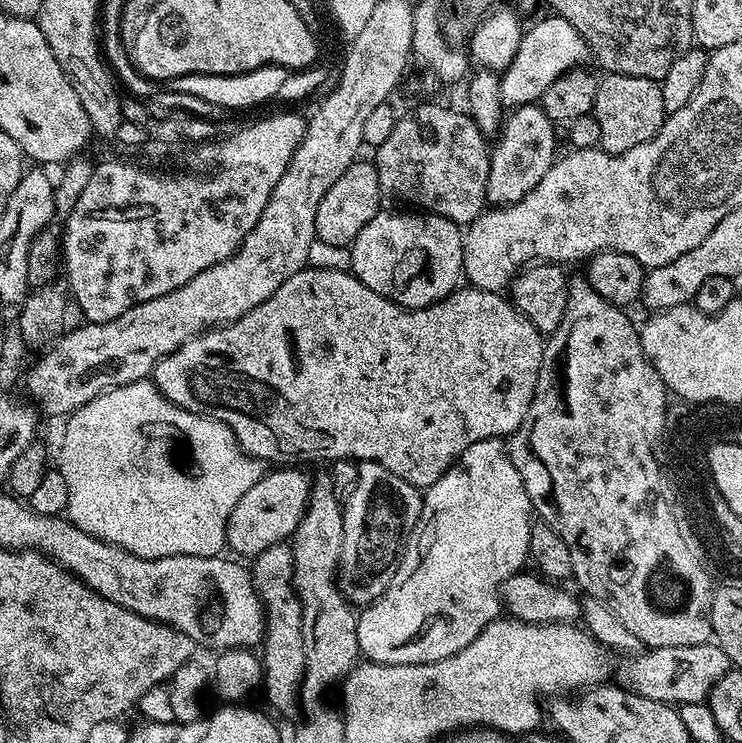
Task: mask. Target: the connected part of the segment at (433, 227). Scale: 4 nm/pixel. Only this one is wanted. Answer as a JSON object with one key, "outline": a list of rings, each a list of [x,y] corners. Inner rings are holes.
{"outline":[[[423,210],[376,213],[350,246],[350,271],[370,290],[403,308],[425,308],[455,292],[464,270],[461,225]]]}

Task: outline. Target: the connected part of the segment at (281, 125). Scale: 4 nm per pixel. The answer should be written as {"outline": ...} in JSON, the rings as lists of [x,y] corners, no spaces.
{"outline":[[[280,112],[230,133],[225,140],[213,138],[195,145],[197,162],[204,168],[216,168],[197,176],[192,172],[172,172],[163,176],[120,160],[108,160],[93,172],[91,169],[74,210],[62,224],[62,264],[68,267],[66,284],[83,319],[89,324],[110,323],[136,304],[170,294],[178,290],[178,286],[186,286],[194,274],[202,274],[202,270],[210,270],[210,266],[233,256],[246,234],[254,230],[258,218],[262,218],[262,210],[266,210],[266,202],[270,202],[278,178],[286,174],[294,150],[304,141],[305,123],[303,115]]]}

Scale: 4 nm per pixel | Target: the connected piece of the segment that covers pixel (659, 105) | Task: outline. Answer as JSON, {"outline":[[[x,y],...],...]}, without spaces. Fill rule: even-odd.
{"outline":[[[610,72],[601,75],[591,115],[598,122],[599,147],[605,152],[617,156],[626,150],[634,150],[634,146],[650,142],[664,125],[666,113],[660,84],[650,78],[634,78],[630,74]]]}

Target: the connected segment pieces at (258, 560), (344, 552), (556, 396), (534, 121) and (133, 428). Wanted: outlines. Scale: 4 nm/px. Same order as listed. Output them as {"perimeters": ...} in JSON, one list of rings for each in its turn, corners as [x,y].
{"perimeters":[[[[287,543],[262,550],[250,564],[252,585],[264,605],[264,638],[262,649],[262,693],[268,704],[280,716],[297,715],[300,684],[306,670],[306,650],[302,634],[302,606],[294,586],[294,558]]],[[[365,460],[357,468],[360,469],[356,472],[356,485],[348,501],[345,499],[342,504],[344,521],[338,587],[349,604],[367,606],[383,594],[386,586],[390,586],[424,502],[421,489],[410,482],[402,482],[402,478],[390,474],[386,466]]],[[[587,275],[572,276],[568,281],[568,301],[566,314],[562,314],[562,322],[558,330],[554,330],[545,339],[542,366],[538,370],[538,382],[534,390],[534,398],[530,402],[530,410],[526,410],[526,418],[517,432],[512,433],[506,447],[510,462],[514,462],[514,470],[522,478],[522,486],[526,486],[526,494],[532,503],[532,511],[543,523],[549,524],[566,542],[566,550],[570,550],[572,563],[571,579],[580,583],[581,593],[593,596],[598,602],[605,604],[618,619],[628,627],[630,634],[638,638],[641,645],[648,648],[673,648],[674,646],[694,646],[707,644],[713,639],[712,615],[708,613],[708,581],[700,565],[693,559],[692,553],[685,547],[680,533],[677,532],[675,520],[671,512],[661,500],[659,473],[656,472],[653,453],[657,450],[654,437],[669,423],[668,398],[670,391],[662,382],[658,370],[646,358],[642,350],[640,333],[637,325],[627,316],[623,307],[611,304],[602,294],[590,286]]],[[[539,103],[513,108],[507,113],[490,148],[490,174],[486,182],[489,205],[517,204],[534,190],[534,186],[538,186],[538,182],[542,182],[542,178],[546,178],[546,170],[550,170],[558,156],[556,130],[557,125],[543,112]]],[[[151,379],[130,382],[126,386],[118,386],[114,390],[102,393],[86,406],[67,417],[64,428],[64,437],[60,440],[60,464],[58,470],[62,478],[66,478],[66,487],[70,490],[70,502],[66,513],[67,519],[86,534],[104,540],[107,544],[118,546],[130,554],[138,554],[142,558],[162,558],[163,556],[218,556],[225,551],[228,535],[226,526],[234,506],[238,506],[242,494],[254,486],[264,477],[266,471],[265,461],[257,460],[250,453],[244,452],[237,442],[236,435],[220,420],[212,416],[199,416],[185,408],[172,404],[156,388]]]]}

